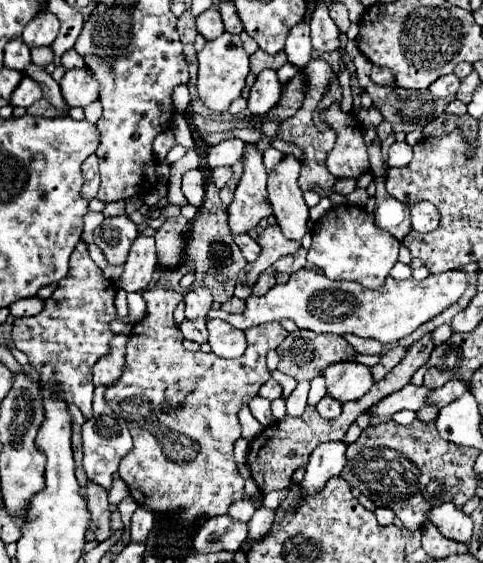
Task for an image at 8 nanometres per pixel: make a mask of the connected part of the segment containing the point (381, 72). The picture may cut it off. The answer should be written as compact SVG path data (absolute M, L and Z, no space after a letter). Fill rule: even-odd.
M372 67L372 73L370 73L370 79L374 81L374 83L378 83L378 85L392 85L392 87L396 87L396 83L394 83L394 77L392 77L392 73L390 73L390 69L384 69L384 67Z

